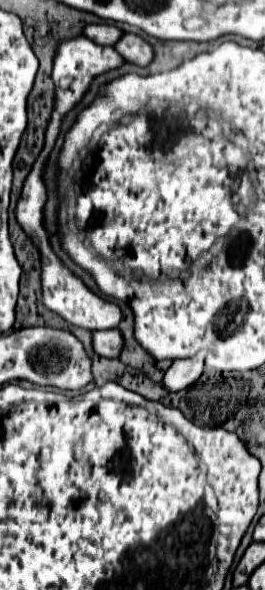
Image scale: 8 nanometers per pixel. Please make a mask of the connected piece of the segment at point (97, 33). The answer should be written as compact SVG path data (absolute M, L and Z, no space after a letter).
M89 25L85 27L85 35L99 45L115 45L123 31L113 25Z

